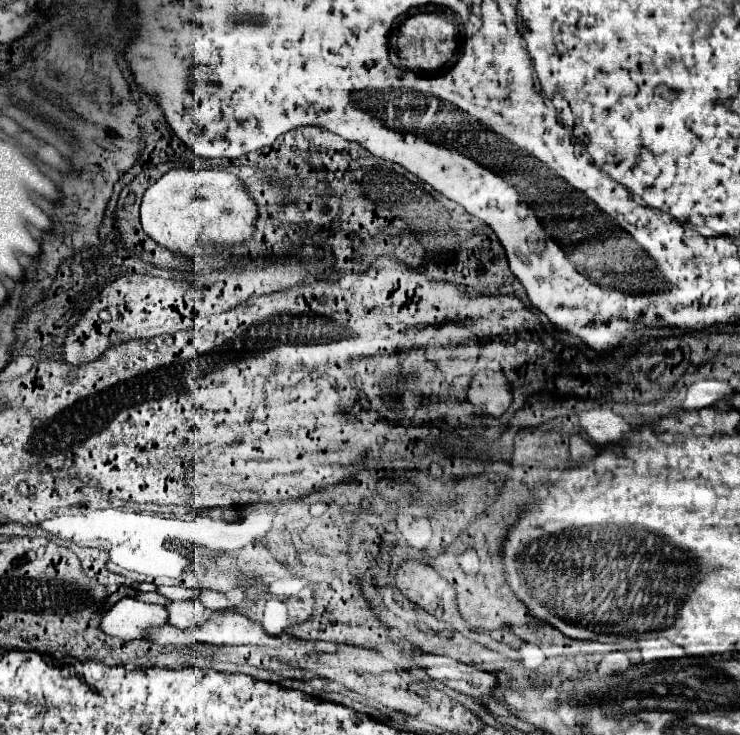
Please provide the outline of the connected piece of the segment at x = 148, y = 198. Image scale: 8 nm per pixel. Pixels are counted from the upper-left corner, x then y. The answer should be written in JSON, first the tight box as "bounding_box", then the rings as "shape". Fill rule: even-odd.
{"bounding_box":[140,169,256,263],"shape":[[[172,169],[146,189],[140,205],[140,219],[142,229],[154,241],[172,251],[186,253],[198,263],[208,257],[204,245],[234,245],[252,235],[256,203],[232,173]]]}

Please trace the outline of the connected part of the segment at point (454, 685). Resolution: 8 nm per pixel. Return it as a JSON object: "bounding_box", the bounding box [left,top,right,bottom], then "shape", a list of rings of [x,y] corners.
{"bounding_box":[408,651,496,697],"shape":[[[416,651],[408,653],[408,657],[412,657],[430,679],[440,681],[446,687],[466,693],[470,697],[484,697],[496,685],[496,679],[490,673],[474,665],[452,661],[450,657],[432,655],[432,653],[416,653]]]}

